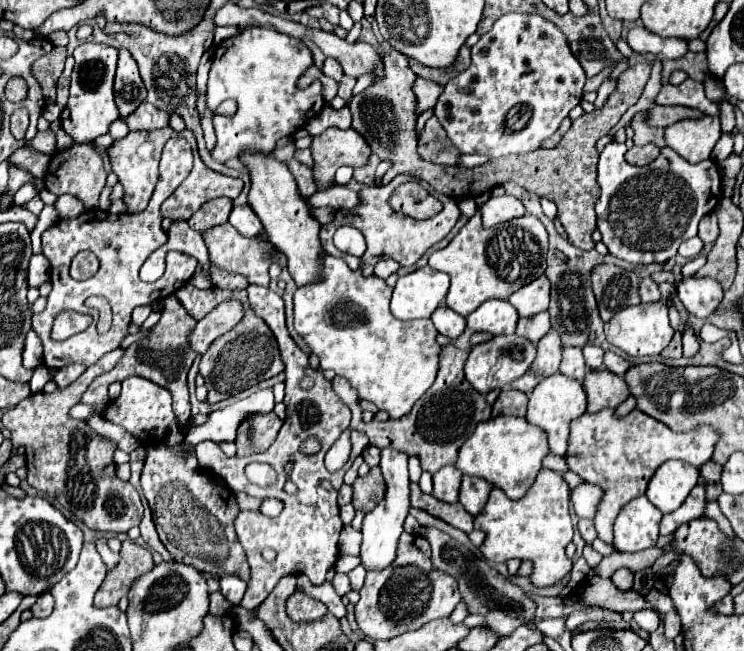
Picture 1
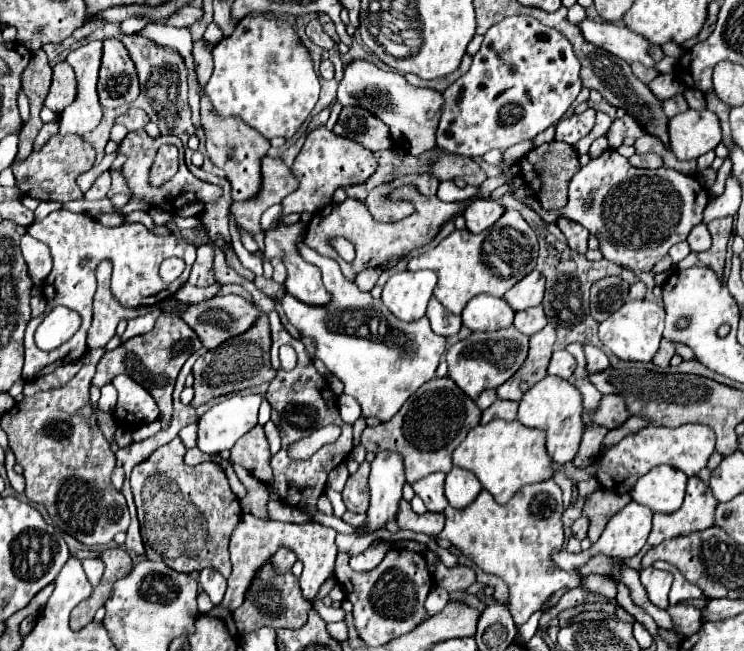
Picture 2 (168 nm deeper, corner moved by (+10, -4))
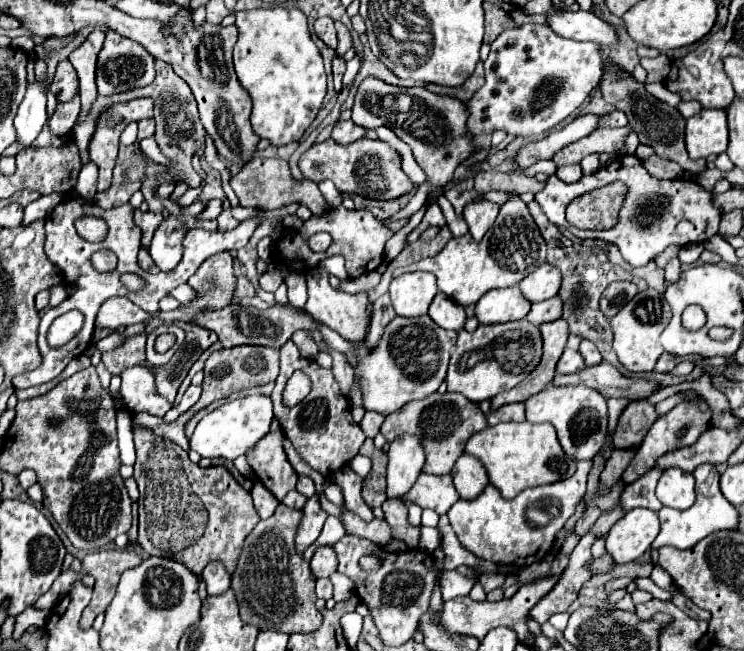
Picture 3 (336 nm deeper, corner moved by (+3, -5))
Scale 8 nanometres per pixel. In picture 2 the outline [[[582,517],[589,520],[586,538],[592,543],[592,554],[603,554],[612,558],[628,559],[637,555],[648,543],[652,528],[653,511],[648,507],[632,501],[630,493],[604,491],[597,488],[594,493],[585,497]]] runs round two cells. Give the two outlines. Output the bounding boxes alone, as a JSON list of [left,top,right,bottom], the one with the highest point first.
[[581,488,631,543],[590,502,653,560]]

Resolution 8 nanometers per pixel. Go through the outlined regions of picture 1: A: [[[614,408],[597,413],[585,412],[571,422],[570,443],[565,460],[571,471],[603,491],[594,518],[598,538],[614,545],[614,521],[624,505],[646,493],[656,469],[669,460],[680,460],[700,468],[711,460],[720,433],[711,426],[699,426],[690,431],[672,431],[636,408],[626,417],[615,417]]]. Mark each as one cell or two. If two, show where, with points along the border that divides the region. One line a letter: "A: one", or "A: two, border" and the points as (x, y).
A: one

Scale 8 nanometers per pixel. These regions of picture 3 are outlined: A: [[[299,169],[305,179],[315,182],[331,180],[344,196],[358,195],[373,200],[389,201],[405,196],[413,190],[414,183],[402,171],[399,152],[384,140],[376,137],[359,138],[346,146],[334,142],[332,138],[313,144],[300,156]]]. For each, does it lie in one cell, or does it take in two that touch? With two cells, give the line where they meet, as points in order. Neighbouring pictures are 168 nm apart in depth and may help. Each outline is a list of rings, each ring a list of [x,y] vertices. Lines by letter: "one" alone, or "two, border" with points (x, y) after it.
A: one

